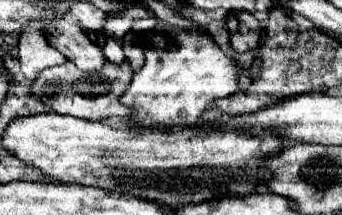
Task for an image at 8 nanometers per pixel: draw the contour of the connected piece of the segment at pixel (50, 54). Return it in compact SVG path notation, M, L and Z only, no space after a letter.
M38 20L28 22L24 26L24 32L20 34L18 42L18 62L22 73L31 83L37 78L40 70L61 65L66 60L58 50L49 46L45 35L34 28L38 26L36 22Z

